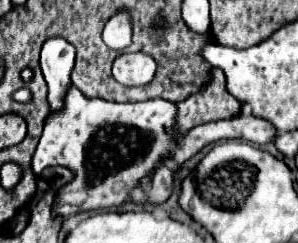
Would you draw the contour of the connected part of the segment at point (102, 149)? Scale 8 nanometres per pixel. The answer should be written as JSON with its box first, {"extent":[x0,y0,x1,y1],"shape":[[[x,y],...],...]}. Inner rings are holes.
{"extent":[32,86,276,216],"shape":[[[70,86],[64,110],[48,116],[32,158],[34,174],[50,166],[64,166],[74,174],[74,178],[56,192],[52,216],[112,208],[126,200],[164,202],[172,192],[174,168],[198,154],[206,144],[216,140],[248,140],[262,146],[276,138],[276,128],[268,120],[252,114],[238,114],[228,120],[196,126],[188,132],[176,132],[176,112],[176,104],[168,100],[114,104],[96,98],[88,100],[76,86]],[[146,176],[150,178],[148,192],[140,186]]]}

